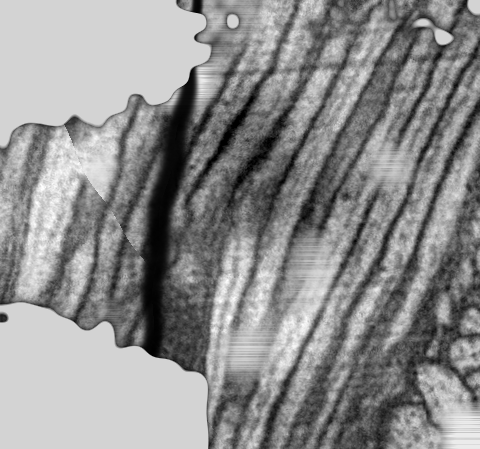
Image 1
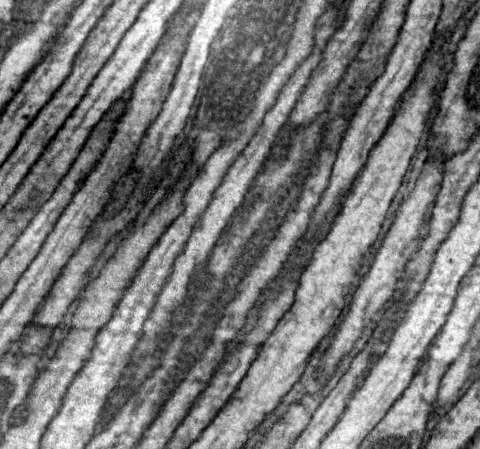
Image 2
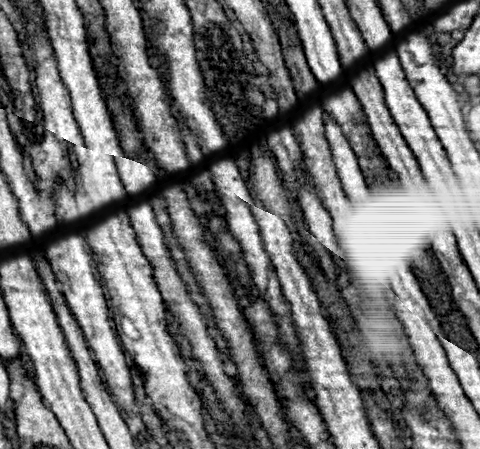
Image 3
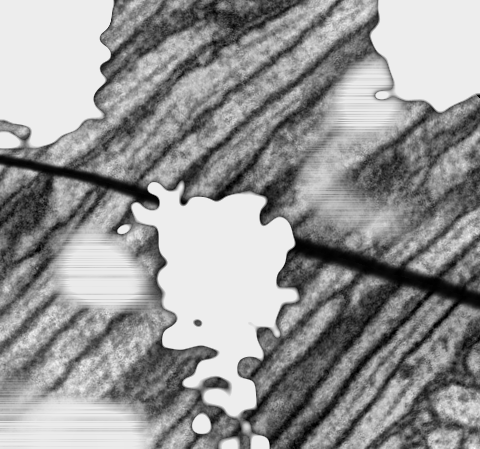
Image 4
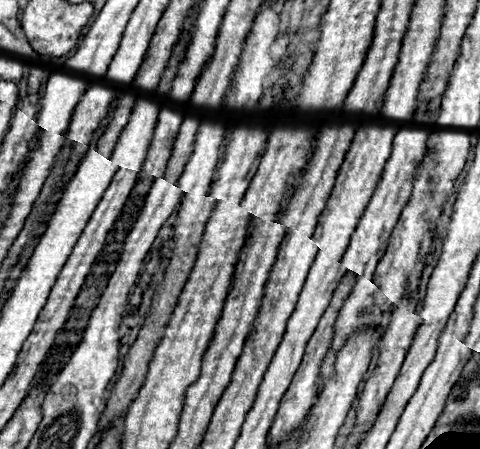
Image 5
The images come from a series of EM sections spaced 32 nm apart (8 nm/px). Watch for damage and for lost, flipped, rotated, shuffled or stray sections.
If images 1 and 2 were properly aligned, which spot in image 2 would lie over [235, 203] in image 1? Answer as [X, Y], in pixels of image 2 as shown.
[142, 200]

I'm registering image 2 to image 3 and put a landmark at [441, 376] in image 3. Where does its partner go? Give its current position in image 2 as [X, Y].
[18, 304]

